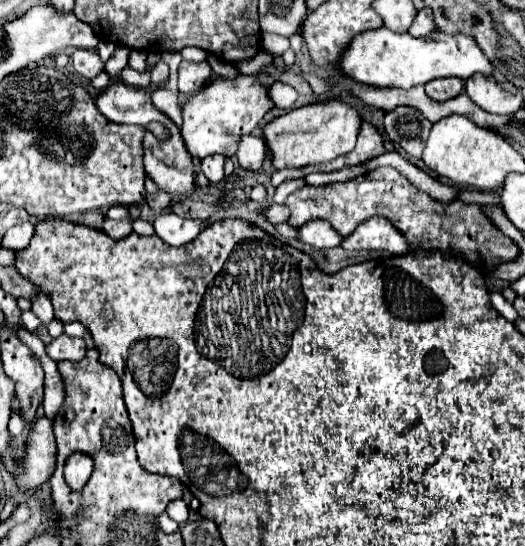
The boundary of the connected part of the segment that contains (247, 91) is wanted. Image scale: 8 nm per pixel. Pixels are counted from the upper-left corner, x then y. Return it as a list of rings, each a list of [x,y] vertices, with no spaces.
[[[238,74],[236,78],[218,76],[204,90],[188,98],[188,102],[182,108],[184,124],[180,132],[190,156],[196,156],[196,158],[204,158],[208,154],[234,156],[238,138],[242,134],[250,134],[264,118],[264,114],[270,112],[272,108],[274,108],[274,102],[270,98],[270,88],[262,86],[258,76],[254,74],[250,76]]]

